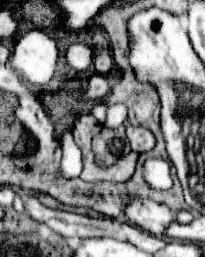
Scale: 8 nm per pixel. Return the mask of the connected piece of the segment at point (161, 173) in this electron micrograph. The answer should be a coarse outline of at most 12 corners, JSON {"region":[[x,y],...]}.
{"region":[[147,158],[143,176],[155,190],[173,184],[169,162]]}

